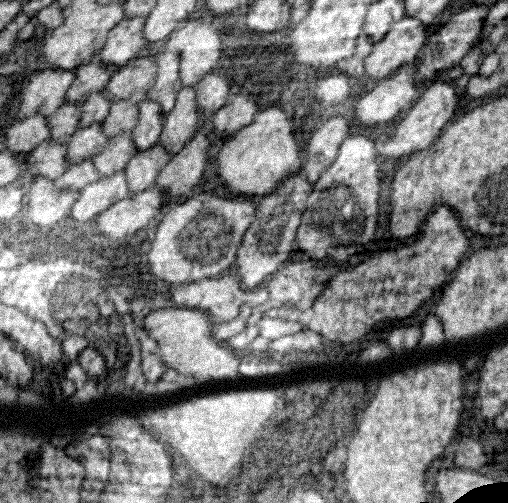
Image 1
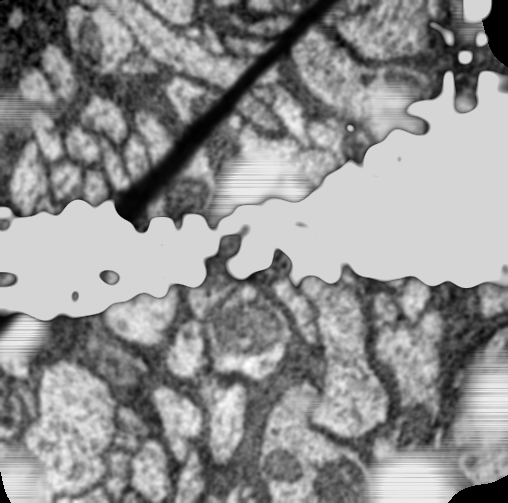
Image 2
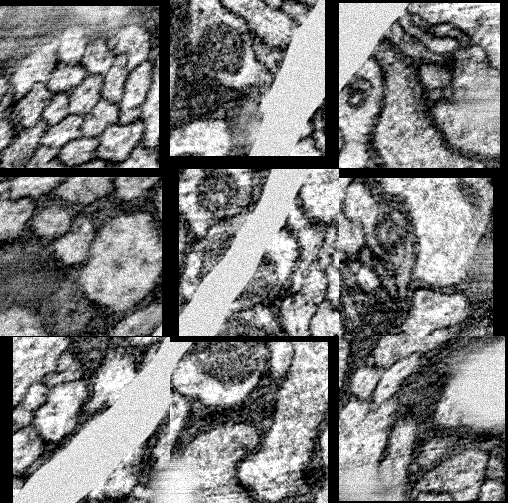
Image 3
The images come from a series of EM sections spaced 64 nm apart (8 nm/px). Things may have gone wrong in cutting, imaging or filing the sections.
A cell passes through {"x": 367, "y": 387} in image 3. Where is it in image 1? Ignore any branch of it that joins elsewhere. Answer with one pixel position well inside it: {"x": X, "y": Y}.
{"x": 403, "y": 339}

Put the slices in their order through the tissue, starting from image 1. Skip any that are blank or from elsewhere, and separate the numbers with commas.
1, 3, 2

